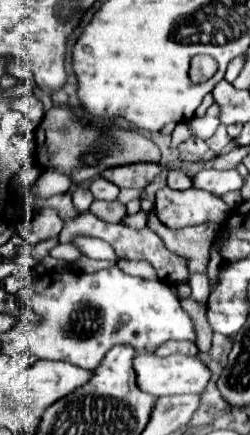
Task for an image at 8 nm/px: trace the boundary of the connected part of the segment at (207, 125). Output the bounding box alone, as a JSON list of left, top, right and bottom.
[186,102,220,140]

